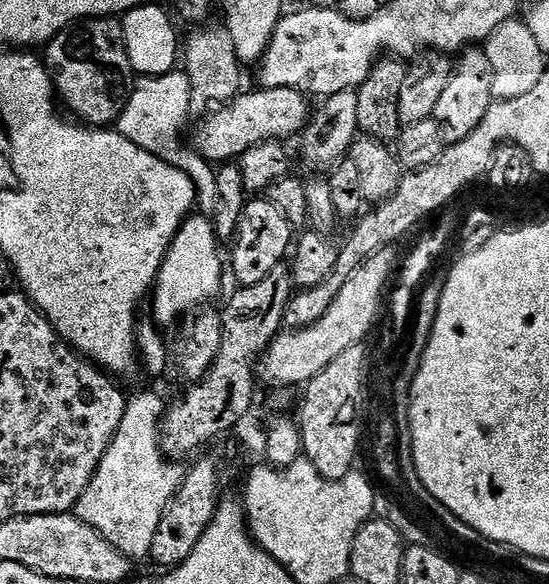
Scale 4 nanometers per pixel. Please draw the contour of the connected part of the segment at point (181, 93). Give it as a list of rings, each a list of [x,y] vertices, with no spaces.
[[[174,71],[158,77],[147,77],[138,80],[138,82],[138,85],[136,82],[132,86],[125,107],[121,111],[119,132],[127,139],[131,139],[131,143],[151,151],[156,157],[163,158],[179,171],[183,171],[183,175],[187,175],[193,186],[197,188],[200,212],[205,215],[212,214],[215,207],[217,169],[192,148],[186,147],[184,149],[180,139],[177,138],[185,123],[185,117],[190,116],[191,87],[189,86],[189,77],[184,71]]]

